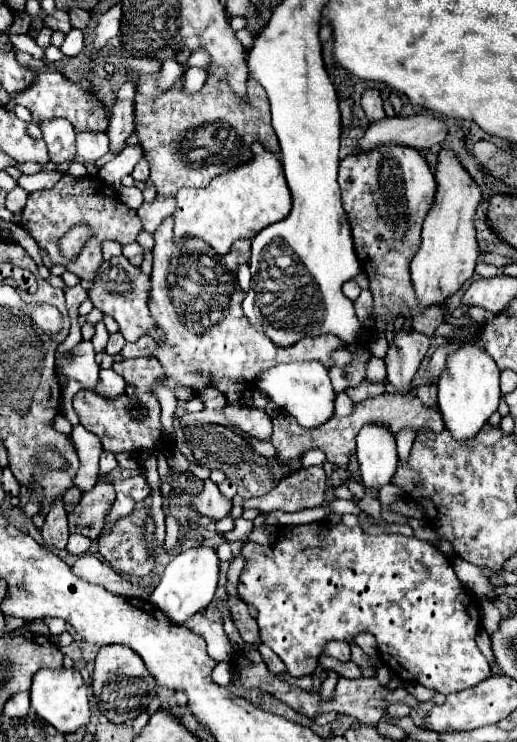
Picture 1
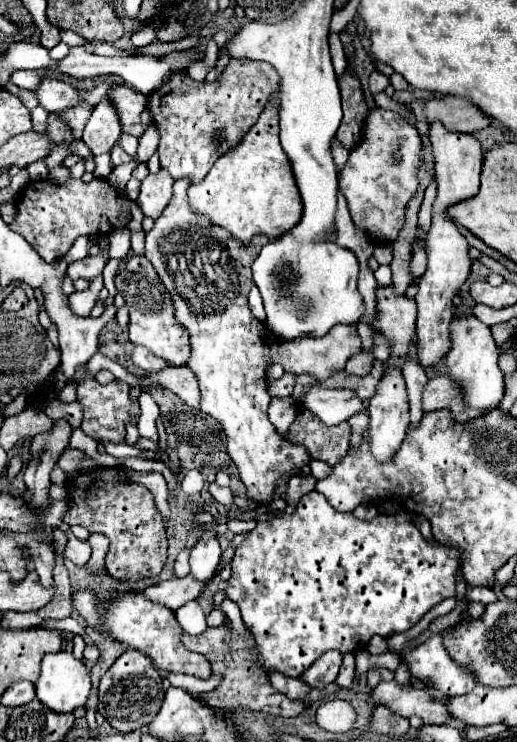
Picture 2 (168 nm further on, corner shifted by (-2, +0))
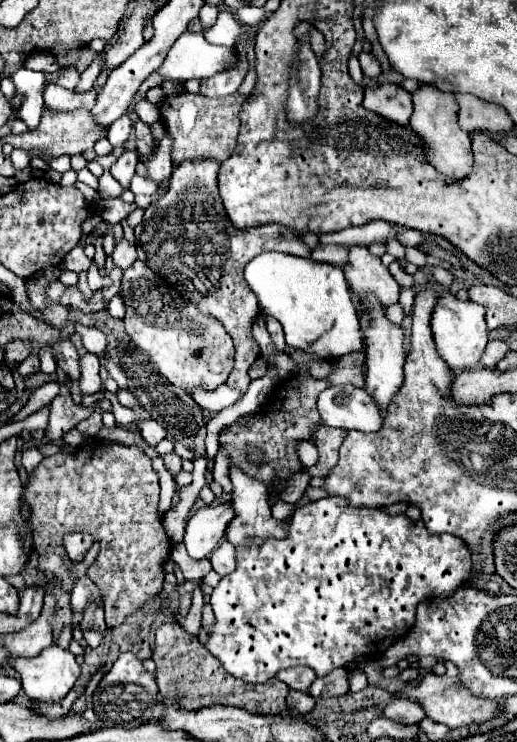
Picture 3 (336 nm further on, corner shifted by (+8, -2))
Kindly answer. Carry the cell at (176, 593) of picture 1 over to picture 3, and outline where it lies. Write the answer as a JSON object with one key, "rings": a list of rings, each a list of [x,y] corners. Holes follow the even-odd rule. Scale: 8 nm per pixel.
{"rings":[[[232,503],[200,507],[186,523],[184,545],[188,555],[194,559],[208,557],[218,547],[228,523],[234,517],[236,517],[236,511]]]}

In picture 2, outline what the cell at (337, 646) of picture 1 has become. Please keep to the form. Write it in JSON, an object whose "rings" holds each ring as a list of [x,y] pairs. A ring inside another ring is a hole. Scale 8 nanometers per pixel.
{"rings":[[[344,653],[344,661],[342,661],[342,667],[340,667],[336,683],[340,687],[350,687],[352,681],[354,681],[354,655],[352,653]]]}

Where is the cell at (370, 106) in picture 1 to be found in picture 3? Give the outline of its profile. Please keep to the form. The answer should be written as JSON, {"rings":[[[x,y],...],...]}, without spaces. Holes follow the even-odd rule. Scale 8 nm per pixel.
{"rings":[[[362,51],[362,53],[358,55],[358,59],[360,59],[362,71],[364,71],[364,75],[366,75],[366,77],[372,77],[372,79],[376,79],[376,77],[382,73],[378,59],[376,59],[376,57],[374,57],[370,51]]]}

